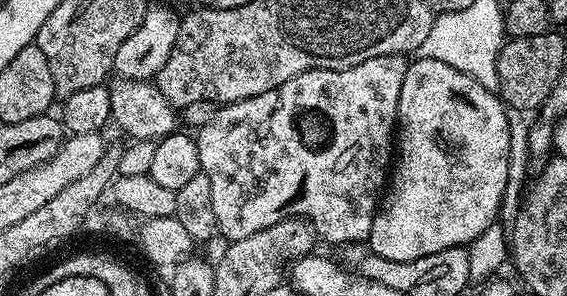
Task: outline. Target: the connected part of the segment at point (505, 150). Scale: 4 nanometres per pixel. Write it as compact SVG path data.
M416 57L414 61L408 65L405 72L405 84L401 84L401 100L397 119L397 153L393 158L389 185L386 187L381 205L375 211L375 219L369 235L370 253L381 256L385 260L397 260L398 262L417 260L421 256L433 256L433 252L441 252L445 248L454 246L466 247L475 238L481 236L496 221L495 213L498 212L499 205L503 202L503 193L507 190L507 173L511 170L511 130L513 130L513 126L507 121L507 110L498 93L486 90L481 84L477 84L477 80L457 72L457 68L449 68L449 64L441 64L441 60Z

